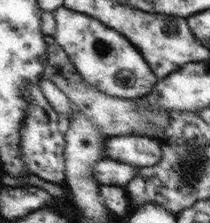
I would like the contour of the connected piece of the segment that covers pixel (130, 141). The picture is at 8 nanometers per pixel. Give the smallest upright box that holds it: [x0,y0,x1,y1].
[106,136,164,168]

